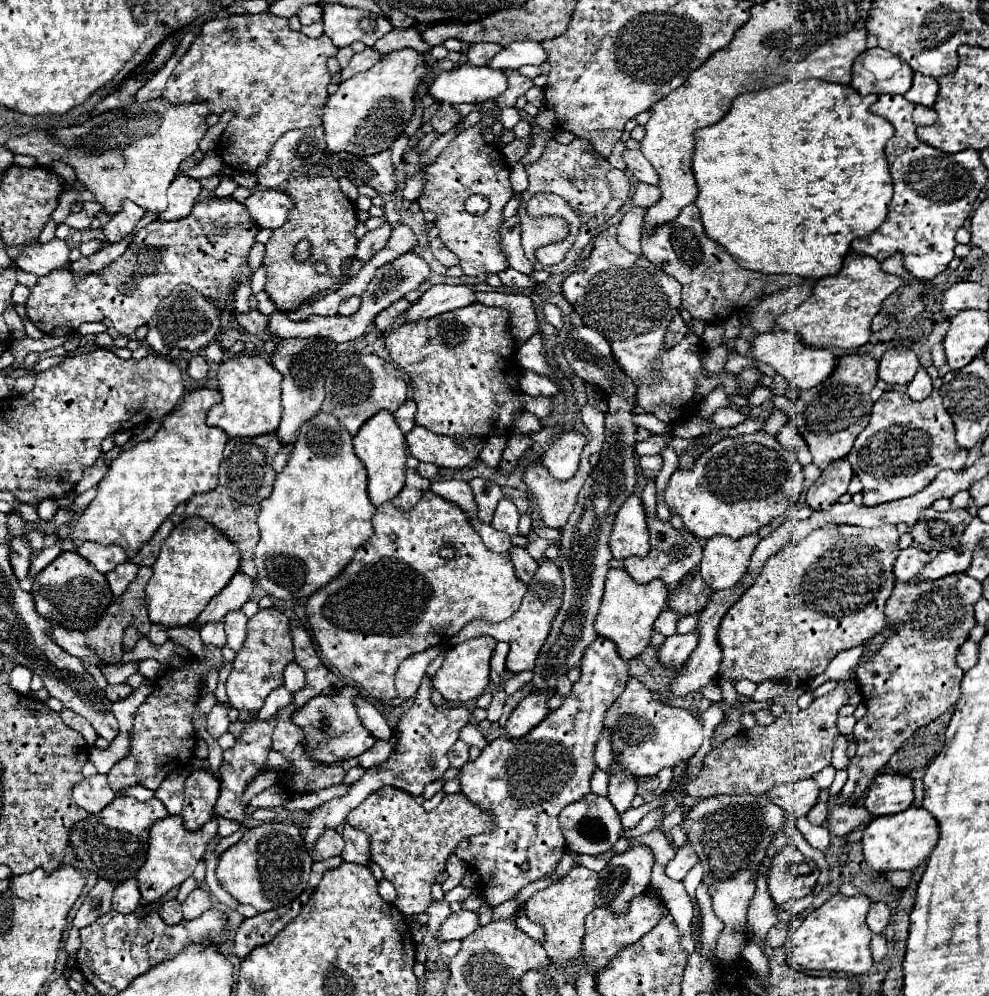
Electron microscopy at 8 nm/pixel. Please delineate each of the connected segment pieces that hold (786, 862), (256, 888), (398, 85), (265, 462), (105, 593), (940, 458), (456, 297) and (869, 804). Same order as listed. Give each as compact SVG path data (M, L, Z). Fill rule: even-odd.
M794 845L784 847L772 859L772 863L774 867L768 875L768 891L778 905L812 893L820 875L820 867L812 859L806 859Z
M272 821L252 827L236 845L224 851L216 867L216 877L238 903L270 911L292 903L306 889L312 863L300 829L294 823Z
M400 49L382 55L382 59L368 71L342 81L338 85L338 91L334 95L328 95L328 101L322 109L326 149L330 153L348 151L358 157L376 155L390 149L390 145L404 133L412 117L414 91L424 75L424 55L412 49Z
M260 435L256 439L230 439L226 443L224 461L220 465L220 483L216 489L194 495L190 503L186 505L186 517L202 517L208 523L212 523L222 535L226 535L240 553L240 571L256 577L256 565L254 565L254 547L260 537L258 529L258 513L260 503L270 495L276 473L272 469L272 459L276 451L280 449L280 441L274 435Z
M72 551L60 553L46 569L42 569L34 577L32 597L36 603L36 611L44 619L58 621L60 625L76 631L84 631L84 627L92 625L104 613L104 607L108 607L108 603L112 601L106 577Z
M938 389L924 401L912 401L906 393L886 391L876 403L870 425L858 435L848 461L860 477L864 489L864 505L876 507L880 503L916 495L932 483L942 469L962 471L966 467L968 451L958 447L954 423L942 405Z
M434 285L404 315L404 321L434 317L476 303L476 291L468 285Z
M878 775L864 799L864 807L880 817L908 809L914 801L912 779L904 775Z

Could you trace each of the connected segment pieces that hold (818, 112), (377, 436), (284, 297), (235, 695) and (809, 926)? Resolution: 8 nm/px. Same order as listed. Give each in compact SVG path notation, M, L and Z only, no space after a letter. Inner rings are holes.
M820 79L810 81L784 81L780 85L774 85L770 89L758 91L758 93L744 93L734 99L732 109L714 125L698 129L694 133L696 139L696 151L694 151L694 177L698 183L698 199L694 201L702 213L706 235L718 241L726 247L726 251L740 263L744 269L762 271L762 273L794 273L800 277L820 279L828 275L836 275L842 269L844 257L850 251L850 243L858 237L870 235L880 223L886 219L886 209L892 199L892 177L886 161L886 141L894 135L892 123L888 123L884 117L876 117L870 113L870 105L876 103L878 95L856 95L850 85L836 85L826 83Z
M390 411L376 413L354 437L354 451L362 459L368 471L368 493L372 503L378 507L384 501L392 501L406 481L406 437L400 431L394 415Z
M294 177L284 187L284 193L294 201L294 207L288 213L288 221L278 227L270 241L266 243L266 293L272 297L280 311L298 309L306 297L330 289L342 277L342 261L354 257L356 253L356 237L354 229L358 225L356 205L340 191L338 179L334 177ZM298 241L310 243L310 257L306 261L294 261L294 245ZM324 261L328 271L318 275L314 271L314 263Z
M260 609L248 621L246 643L236 653L234 669L226 681L228 703L238 711L246 709L250 713L258 713L268 693L284 685L282 673L284 673L284 667L292 661L294 661L294 649L292 649L292 637L288 631L288 617L278 609Z
M864 893L846 897L832 895L822 907L814 909L800 925L800 929L791 935L791 953L794 961L810 971L842 971L850 975L862 975L872 967L870 953L870 937L872 931L866 925L868 909L872 907L872 899Z

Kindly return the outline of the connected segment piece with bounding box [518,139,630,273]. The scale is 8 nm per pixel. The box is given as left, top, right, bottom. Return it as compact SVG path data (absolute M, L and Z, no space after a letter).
M552 139L548 143L544 155L540 157L540 161L534 163L534 165L528 165L526 173L528 173L530 185L524 191L522 205L518 209L520 219L528 217L524 207L534 197L534 193L540 193L540 191L550 191L550 193L556 193L556 195L564 197L570 203L570 207L576 211L576 215L580 215L582 227L580 227L578 239L574 243L574 249L568 251L568 255L566 255L566 259L562 263L552 265L552 267L544 267L544 265L538 263L538 259L530 257L530 261L534 263L536 269L546 269L550 273L564 273L566 269L570 269L576 263L576 259L580 257L580 251L590 243L594 231L600 225L604 225L616 211L620 211L624 207L624 203L630 197L630 179L624 175L624 171L614 169L600 153L596 153L592 143L582 141L582 139L574 139L570 145L560 145L558 141Z

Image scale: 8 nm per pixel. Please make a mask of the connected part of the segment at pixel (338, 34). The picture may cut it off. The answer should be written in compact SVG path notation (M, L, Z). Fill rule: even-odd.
M324 5L324 33L332 39L332 43L340 49L354 41L362 41L372 47L378 39L392 31L392 25L386 17L374 15L370 11L358 7L344 5Z

